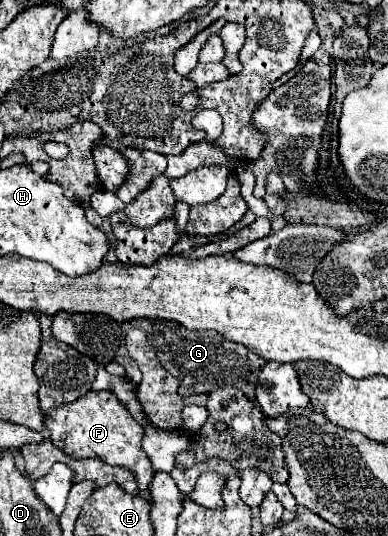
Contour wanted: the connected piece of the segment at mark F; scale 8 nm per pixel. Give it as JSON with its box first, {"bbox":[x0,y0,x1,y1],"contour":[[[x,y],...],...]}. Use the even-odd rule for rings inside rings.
{"bbox":[46,392,156,494],"contour":[[[88,392],[72,404],[62,404],[46,412],[46,428],[50,430],[50,440],[70,458],[98,458],[112,466],[124,466],[136,476],[138,490],[150,494],[148,488],[156,470],[150,464],[146,452],[142,452],[142,426],[122,408],[112,392]]]}

